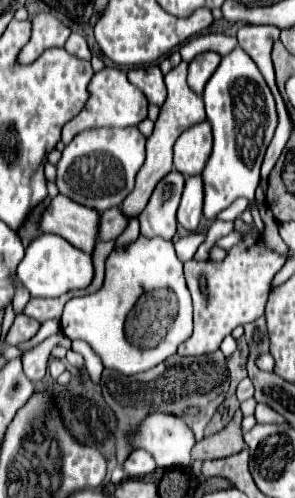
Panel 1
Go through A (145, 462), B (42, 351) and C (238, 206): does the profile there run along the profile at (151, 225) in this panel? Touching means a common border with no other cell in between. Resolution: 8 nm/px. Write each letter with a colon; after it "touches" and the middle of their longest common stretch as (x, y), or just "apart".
A: apart
B: apart
C: apart

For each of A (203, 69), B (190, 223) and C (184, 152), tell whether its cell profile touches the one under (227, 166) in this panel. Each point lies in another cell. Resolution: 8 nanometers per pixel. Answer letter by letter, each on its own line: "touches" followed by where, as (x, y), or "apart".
A: touches (211, 75)
B: touches (203, 194)
C: touches (212, 145)

